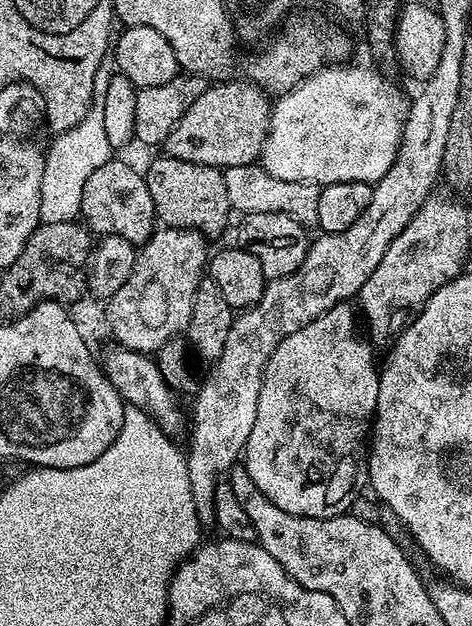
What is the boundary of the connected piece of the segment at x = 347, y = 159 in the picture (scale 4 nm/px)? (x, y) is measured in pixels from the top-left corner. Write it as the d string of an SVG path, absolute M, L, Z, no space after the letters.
M325 66L320 71L315 72L313 76L307 76L303 82L296 88L291 88L288 92L283 93L279 97L280 101L272 104L272 117L270 118L270 126L266 134L266 142L260 151L258 163L270 174L274 174L274 178L278 178L282 182L306 182L307 184L315 184L323 186L333 184L334 182L366 182L375 185L384 177L386 170L390 170L390 166L394 166L394 158L400 149L400 139L404 133L404 118L408 114L409 101L404 100L404 96L383 76L380 72L375 72L372 68L344 68L348 66Z

